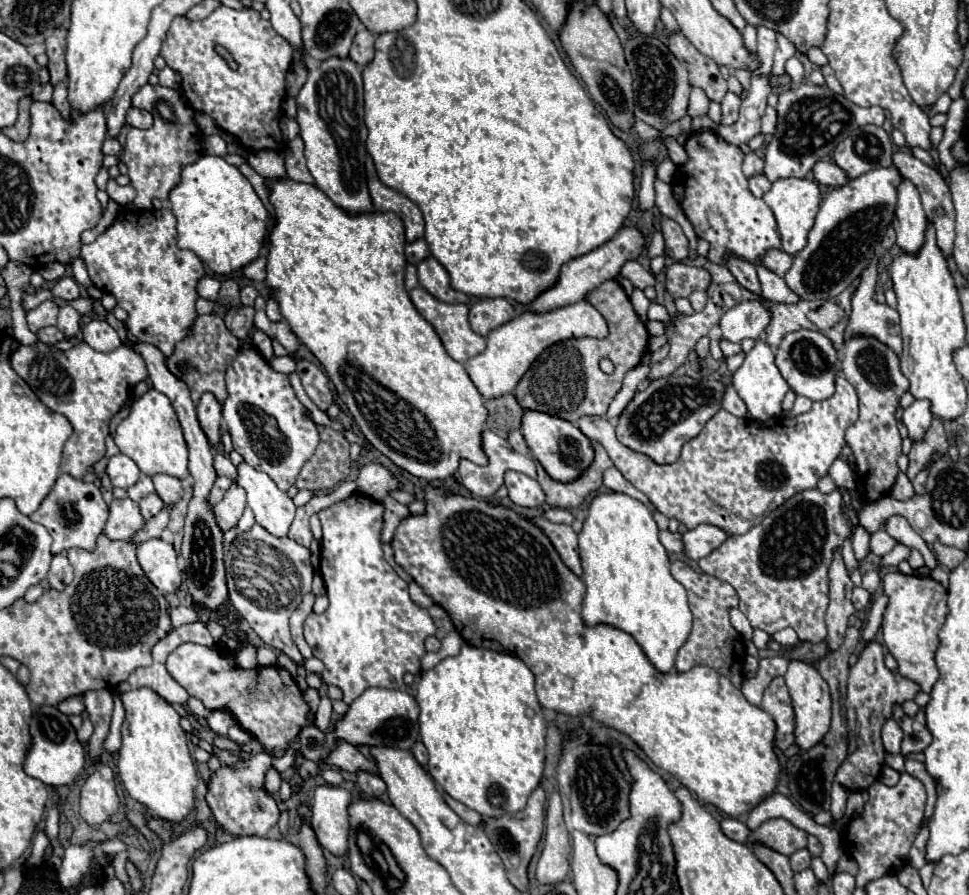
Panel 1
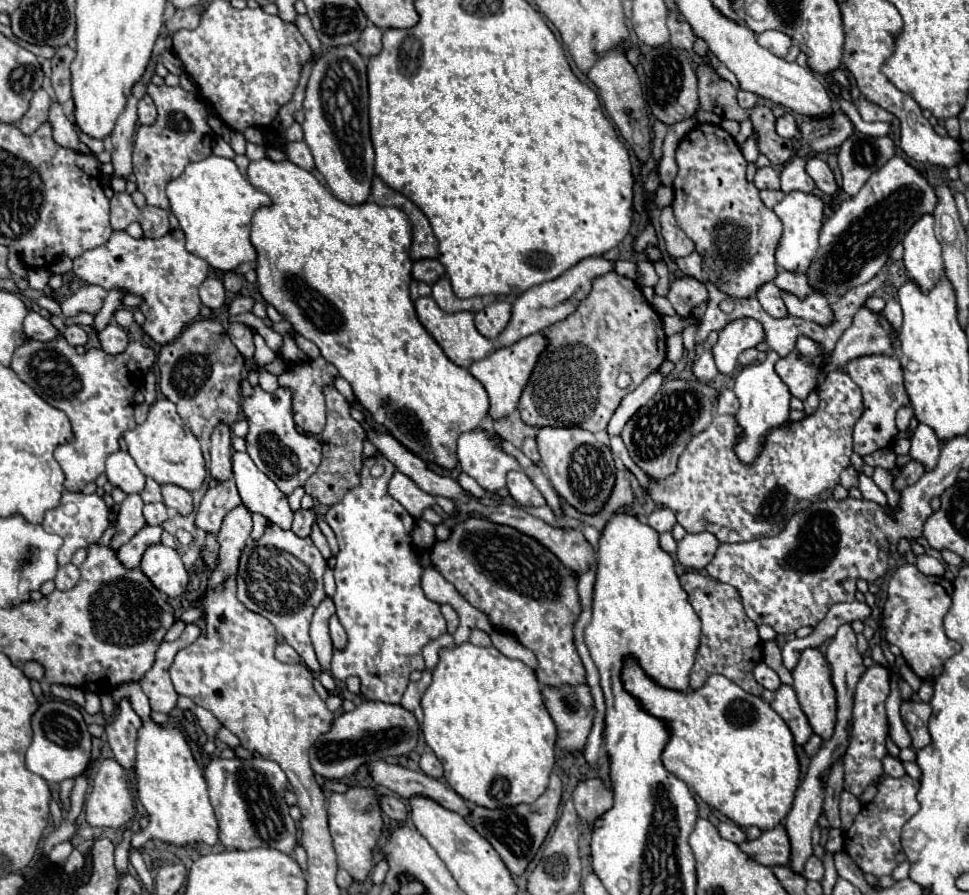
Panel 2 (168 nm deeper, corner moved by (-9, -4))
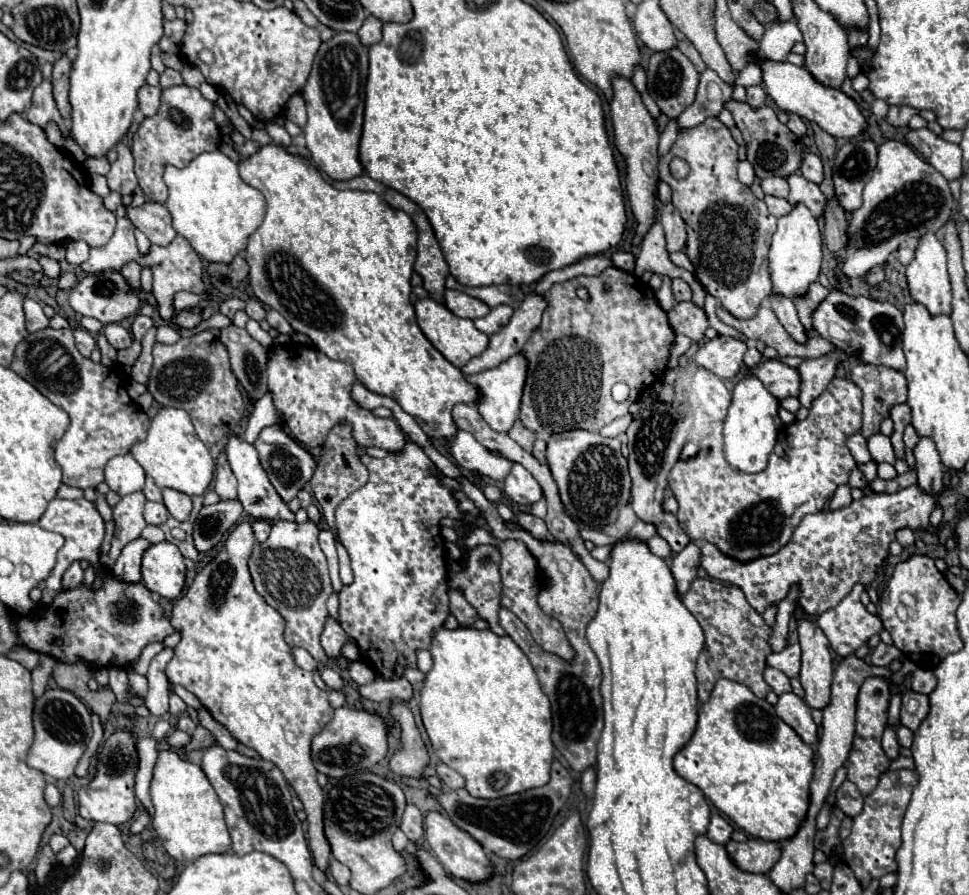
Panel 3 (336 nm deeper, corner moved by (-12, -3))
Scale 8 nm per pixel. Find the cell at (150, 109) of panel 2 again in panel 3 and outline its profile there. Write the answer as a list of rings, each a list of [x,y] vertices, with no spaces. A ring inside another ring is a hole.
[[[142,85],[142,87],[138,89],[140,111],[142,111],[146,117],[156,115],[156,111],[158,111],[158,107],[160,107],[160,93],[162,93],[162,89],[160,89],[160,87],[152,87],[152,85]]]

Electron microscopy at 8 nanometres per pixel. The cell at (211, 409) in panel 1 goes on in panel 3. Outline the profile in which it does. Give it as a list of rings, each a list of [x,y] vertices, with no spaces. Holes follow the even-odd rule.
[[[222,453],[218,457],[216,463],[216,479],[214,479],[214,491],[220,495],[222,501],[230,501],[236,499],[236,477],[228,465],[226,453]]]

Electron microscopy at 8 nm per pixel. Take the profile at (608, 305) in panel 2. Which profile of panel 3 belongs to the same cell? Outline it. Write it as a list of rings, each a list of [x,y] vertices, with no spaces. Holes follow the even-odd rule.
[[[608,267],[598,277],[580,275],[570,281],[556,283],[544,299],[546,309],[542,313],[542,321],[522,349],[522,355],[528,361],[528,377],[520,405],[520,421],[534,433],[564,433],[572,429],[600,431],[616,417],[624,417],[640,393],[656,383],[656,377],[662,377],[668,365],[670,347],[674,343],[674,331],[668,325],[668,317],[660,309],[650,285],[616,267]],[[580,285],[588,289],[590,301],[576,297],[576,287]],[[604,285],[610,285],[610,291],[604,291]],[[616,381],[630,387],[630,397],[624,403],[616,403],[612,399],[610,389]]]

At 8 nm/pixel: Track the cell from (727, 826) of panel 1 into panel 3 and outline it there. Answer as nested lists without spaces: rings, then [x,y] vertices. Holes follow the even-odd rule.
[[[712,815],[710,825],[708,825],[708,831],[706,831],[706,837],[710,841],[714,841],[714,843],[724,845],[724,843],[730,841],[730,835],[732,835],[730,823],[724,817],[720,817],[720,815]]]

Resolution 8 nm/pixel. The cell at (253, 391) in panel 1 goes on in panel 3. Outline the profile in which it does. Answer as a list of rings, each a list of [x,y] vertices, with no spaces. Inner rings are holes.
[[[282,423],[272,425],[272,427],[266,427],[266,429],[258,435],[254,447],[256,447],[258,453],[260,453],[260,463],[262,463],[262,467],[264,467],[266,473],[270,475],[270,477],[268,477],[270,483],[274,485],[274,489],[278,491],[278,495],[282,497],[282,501],[284,501],[284,503],[290,503],[290,501],[296,497],[296,493],[310,481],[310,477],[312,477],[312,473],[314,473],[314,469],[316,469],[316,463],[314,463],[314,459],[312,459],[312,455],[284,431]]]

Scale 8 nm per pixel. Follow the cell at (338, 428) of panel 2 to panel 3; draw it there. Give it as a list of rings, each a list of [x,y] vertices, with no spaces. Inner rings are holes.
[[[336,425],[332,427],[332,431],[328,433],[324,445],[322,445],[322,453],[316,465],[316,471],[310,479],[310,489],[318,501],[318,505],[322,507],[322,515],[326,525],[330,527],[330,531],[334,533],[334,539],[338,539],[336,533],[336,525],[334,525],[334,509],[340,501],[344,501],[352,491],[360,489],[364,483],[368,481],[368,469],[360,463],[360,457],[356,453],[356,441],[352,437],[352,429],[350,425]]]

